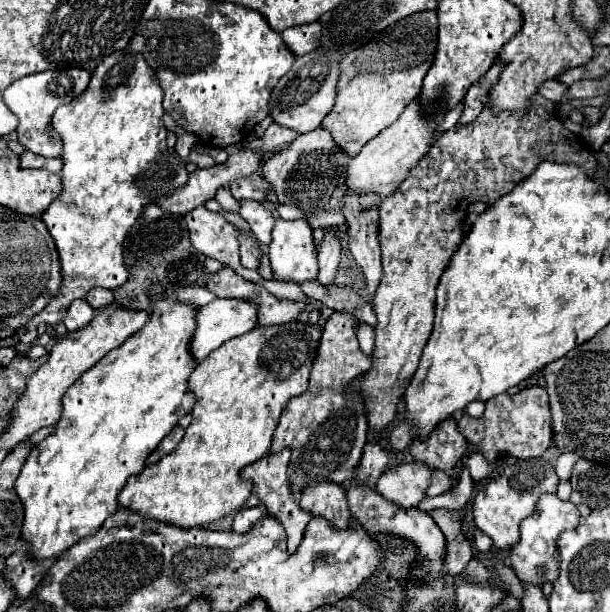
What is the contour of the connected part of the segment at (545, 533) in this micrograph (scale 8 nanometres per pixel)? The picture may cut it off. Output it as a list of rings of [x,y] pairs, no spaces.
[[[543,495],[539,499],[537,515],[523,519],[519,541],[511,547],[511,567],[515,575],[529,585],[543,587],[545,583],[555,583],[559,577],[559,547],[557,539],[563,531],[575,529],[579,525],[579,511],[571,501],[561,501],[557,495]]]

